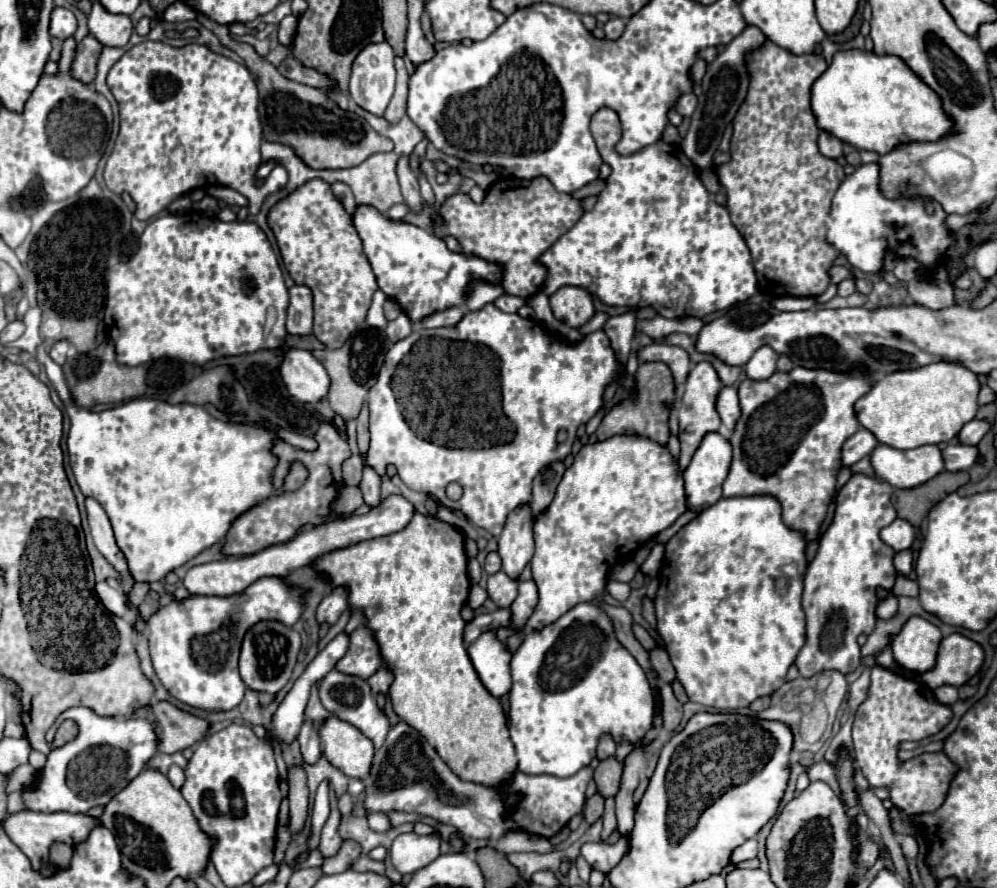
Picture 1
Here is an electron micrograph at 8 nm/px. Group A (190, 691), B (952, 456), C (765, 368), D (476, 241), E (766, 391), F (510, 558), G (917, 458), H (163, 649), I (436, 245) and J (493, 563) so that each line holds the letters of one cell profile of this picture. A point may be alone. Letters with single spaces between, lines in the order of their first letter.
A H
B
C
D
E
F
G
I
J

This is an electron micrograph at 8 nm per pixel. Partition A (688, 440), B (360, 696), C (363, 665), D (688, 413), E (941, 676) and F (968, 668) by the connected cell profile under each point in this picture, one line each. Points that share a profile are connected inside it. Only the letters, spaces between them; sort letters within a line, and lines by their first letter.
A D
B
C
E F

